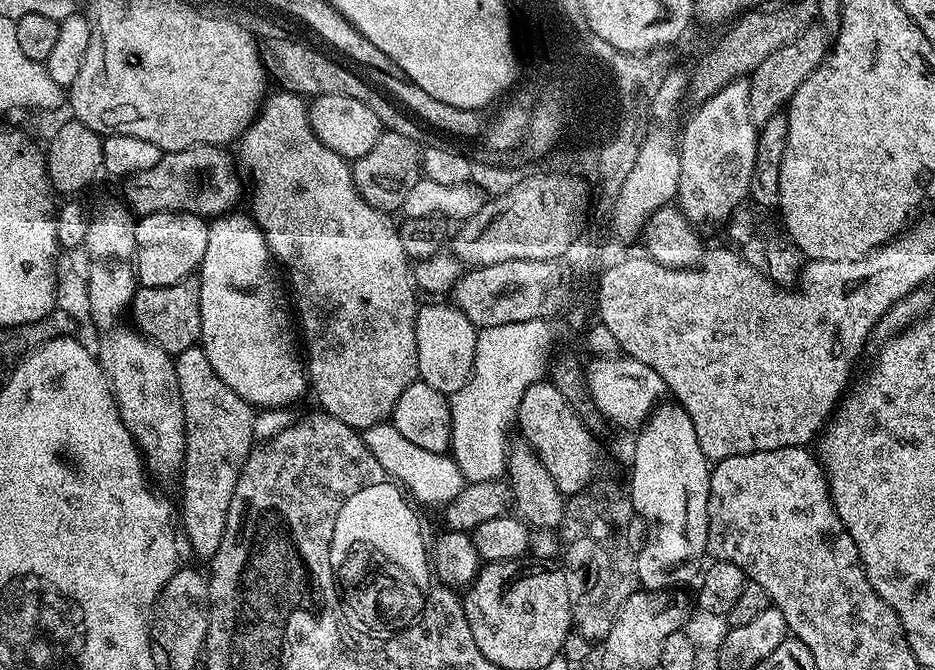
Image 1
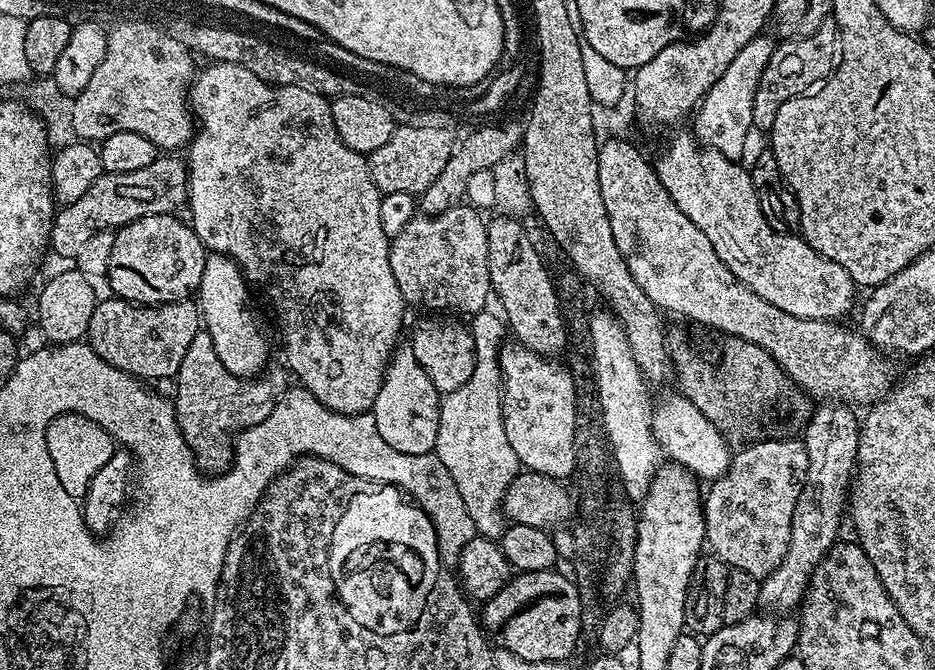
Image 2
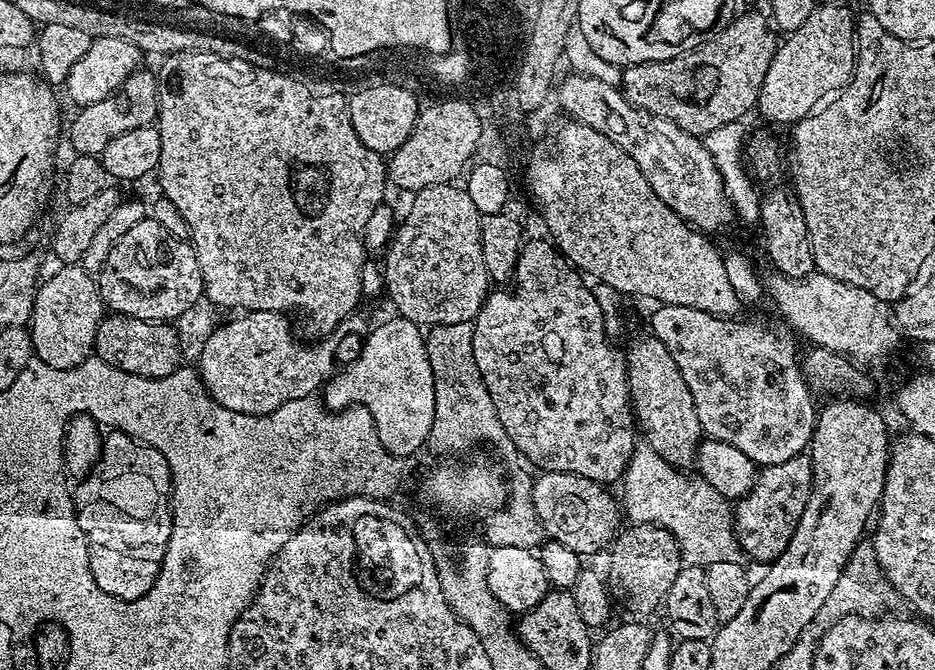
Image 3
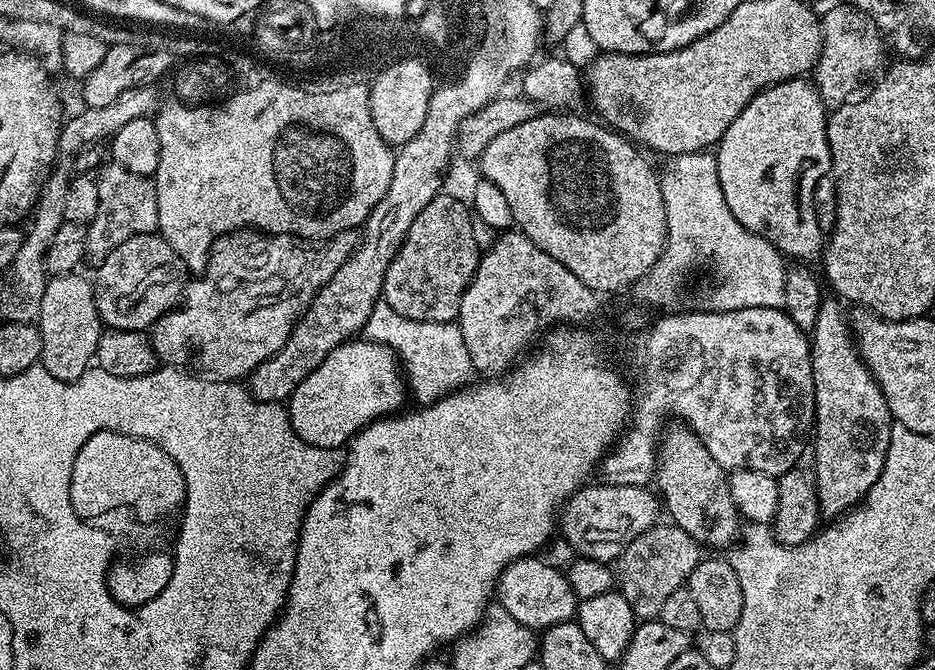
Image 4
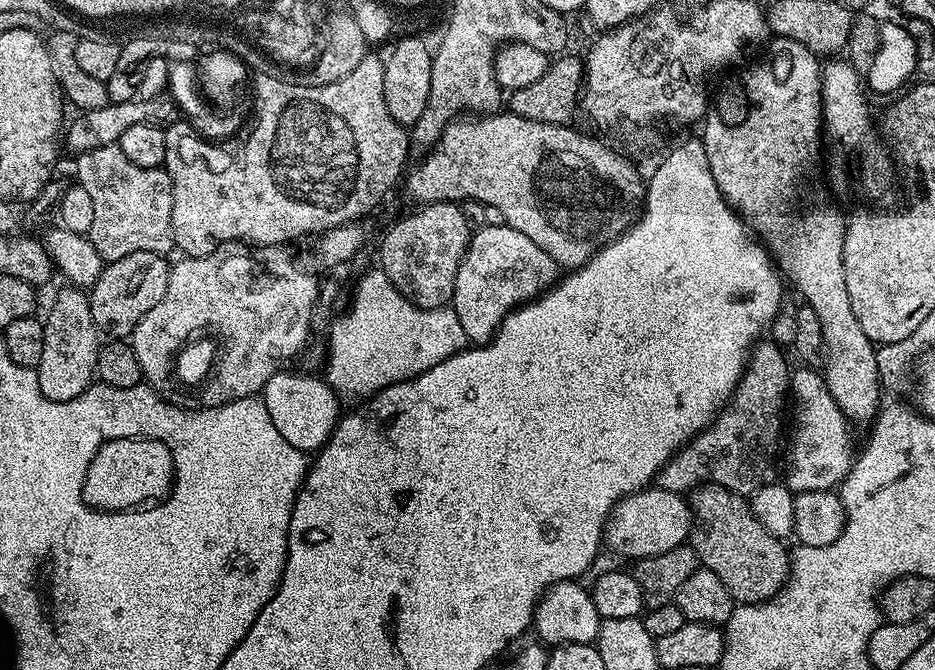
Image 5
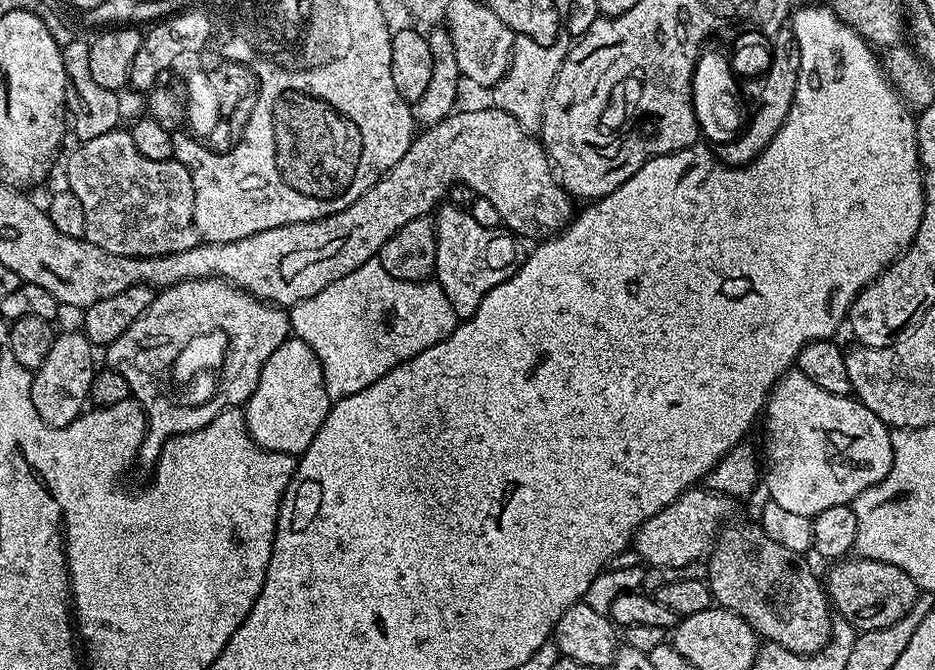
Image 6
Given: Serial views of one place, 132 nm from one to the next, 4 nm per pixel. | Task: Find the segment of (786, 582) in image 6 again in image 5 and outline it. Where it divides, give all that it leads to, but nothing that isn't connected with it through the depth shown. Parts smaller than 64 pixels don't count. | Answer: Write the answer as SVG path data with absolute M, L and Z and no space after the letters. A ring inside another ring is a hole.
M702 484L690 496L692 509L692 530L690 545L696 551L699 563L708 568L718 578L722 578L722 586L730 590L733 601L742 604L760 604L763 600L770 600L788 580L790 571L790 552L781 537L770 534L758 518L754 518L751 503L736 492L726 490L717 484Z

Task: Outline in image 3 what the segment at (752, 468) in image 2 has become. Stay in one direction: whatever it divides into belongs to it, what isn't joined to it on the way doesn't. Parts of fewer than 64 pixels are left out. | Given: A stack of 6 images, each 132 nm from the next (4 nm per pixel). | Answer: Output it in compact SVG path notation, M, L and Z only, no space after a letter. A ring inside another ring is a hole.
M801 454L786 458L786 462L761 467L754 486L734 504L736 538L740 542L741 553L752 560L777 560L786 550L811 493L811 455Z

